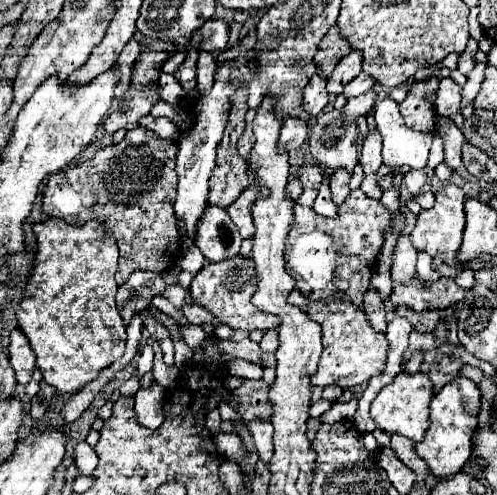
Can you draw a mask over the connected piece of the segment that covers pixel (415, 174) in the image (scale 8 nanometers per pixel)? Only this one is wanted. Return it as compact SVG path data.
M409 171L409 173L405 173L405 185L407 185L407 189L411 193L423 191L425 183L427 183L427 173L425 171Z

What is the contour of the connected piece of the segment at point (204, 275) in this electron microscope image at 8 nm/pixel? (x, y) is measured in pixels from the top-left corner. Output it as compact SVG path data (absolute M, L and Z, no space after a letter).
M237 255L237 257L225 259L221 263L209 263L205 269L201 269L201 273L195 275L189 291L191 291L191 297L195 303L209 309L221 323L229 325L231 329L243 329L243 331L263 329L263 331L269 331L269 329L279 327L277 315L263 313L251 303L251 297L257 291L257 285L255 285L253 261L249 257Z

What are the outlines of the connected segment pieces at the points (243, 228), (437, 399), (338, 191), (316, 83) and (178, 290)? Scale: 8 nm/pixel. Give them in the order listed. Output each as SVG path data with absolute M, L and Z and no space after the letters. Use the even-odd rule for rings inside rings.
M253 185L249 189L245 189L239 199L227 207L227 213L231 215L233 223L239 227L241 237L251 237L253 235L253 217L251 217L251 205L257 197L257 189L253 189Z
M457 377L453 383L445 385L431 401L431 427L427 429L423 441L415 443L415 453L423 457L423 461L429 465L429 471L445 479L449 475L455 475L463 469L471 455L471 437L477 429L477 413L481 407L481 393L473 381L467 377Z
M337 169L333 175L331 175L331 193L333 193L333 203L339 207L343 203L343 199L349 195L349 179L351 179L353 171L347 171L347 169Z
M315 73L313 79L305 87L305 105L303 105L303 109L309 115L315 117L323 111L327 101L329 101L329 97L327 97L327 89L325 89L325 77L321 73Z
M173 283L173 285L167 285L167 289L163 291L163 297L169 299L171 303L175 303L177 309L181 309L181 305L189 299L189 291L183 289L179 283Z

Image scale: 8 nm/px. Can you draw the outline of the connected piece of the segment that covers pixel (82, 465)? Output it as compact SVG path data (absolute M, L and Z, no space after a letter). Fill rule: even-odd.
M81 441L75 447L75 465L77 465L77 469L79 469L81 475L91 475L93 469L95 469L95 465L97 465L97 453L85 441Z

